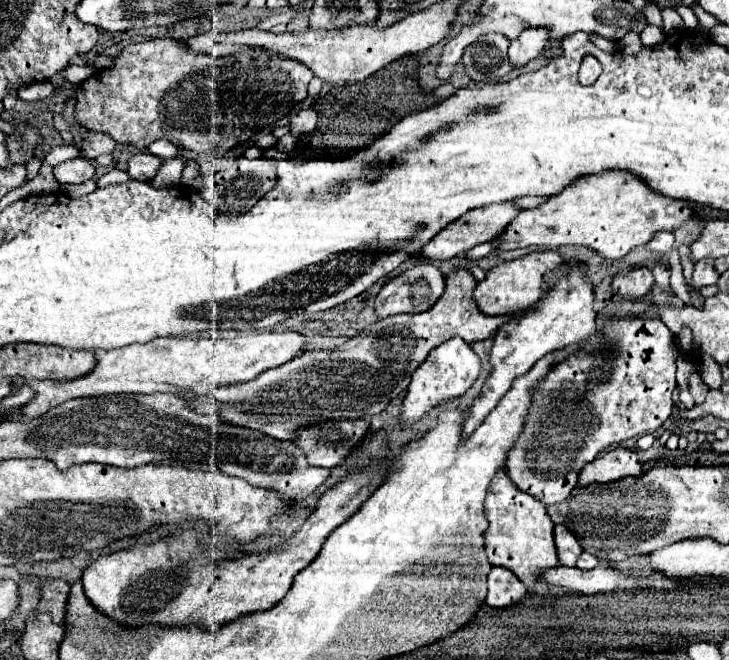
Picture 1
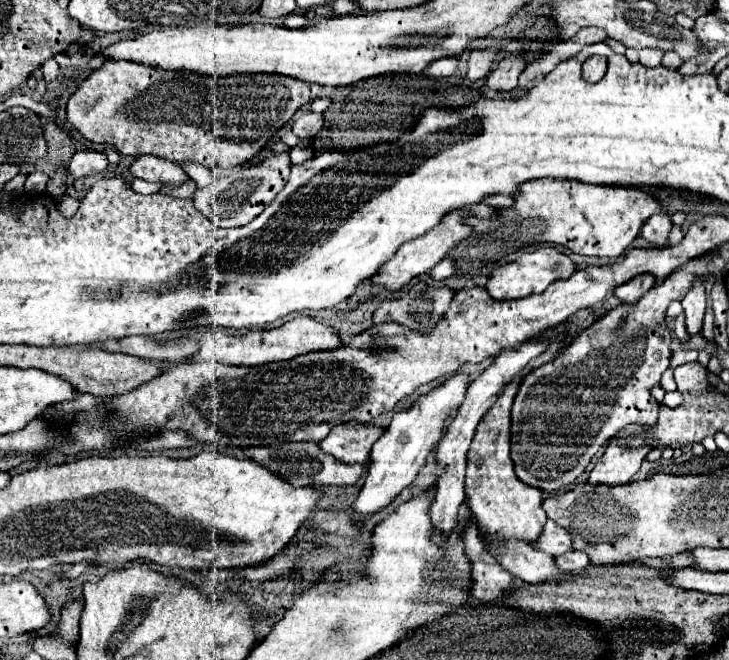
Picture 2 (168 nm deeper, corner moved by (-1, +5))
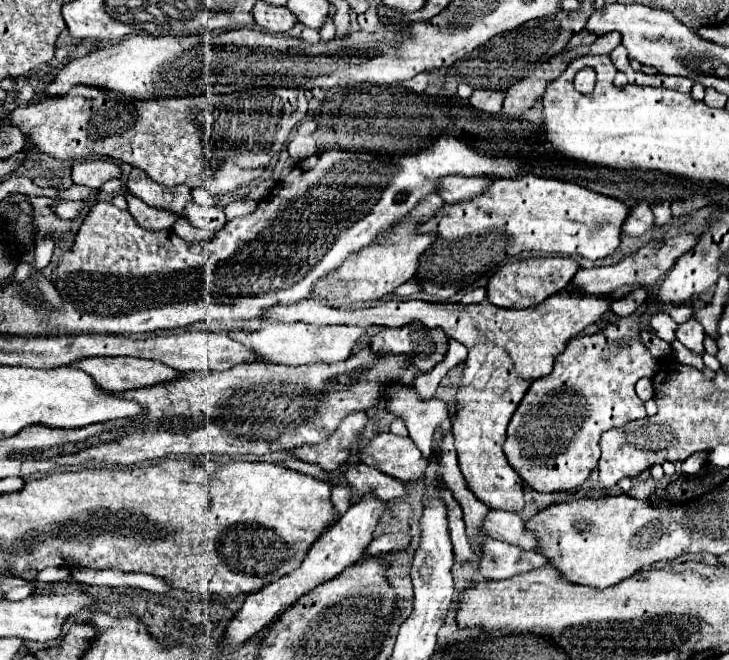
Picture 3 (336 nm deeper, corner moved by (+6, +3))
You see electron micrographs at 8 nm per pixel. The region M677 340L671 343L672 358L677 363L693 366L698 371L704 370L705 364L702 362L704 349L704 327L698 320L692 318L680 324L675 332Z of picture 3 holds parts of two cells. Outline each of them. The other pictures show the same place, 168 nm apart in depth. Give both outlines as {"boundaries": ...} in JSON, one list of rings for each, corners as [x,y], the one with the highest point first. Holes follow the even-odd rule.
{"boundaries":[[[[692,318],[683,322],[678,326],[675,334],[678,341],[684,344],[686,349],[690,350],[691,353],[697,355],[705,353],[703,342],[707,334],[698,320]]],[[[678,339],[674,341],[674,343],[671,343],[671,345],[673,350],[672,358],[674,358],[677,363],[693,366],[693,368],[696,368],[698,371],[704,370],[705,364],[702,362],[702,355],[691,353]]]]}

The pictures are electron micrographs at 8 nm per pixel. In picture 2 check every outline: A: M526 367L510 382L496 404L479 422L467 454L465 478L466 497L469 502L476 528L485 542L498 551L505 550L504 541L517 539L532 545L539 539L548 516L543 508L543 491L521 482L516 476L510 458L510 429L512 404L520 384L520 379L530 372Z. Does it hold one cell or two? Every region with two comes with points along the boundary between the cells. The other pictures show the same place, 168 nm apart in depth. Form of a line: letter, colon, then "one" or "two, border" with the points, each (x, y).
A: one

